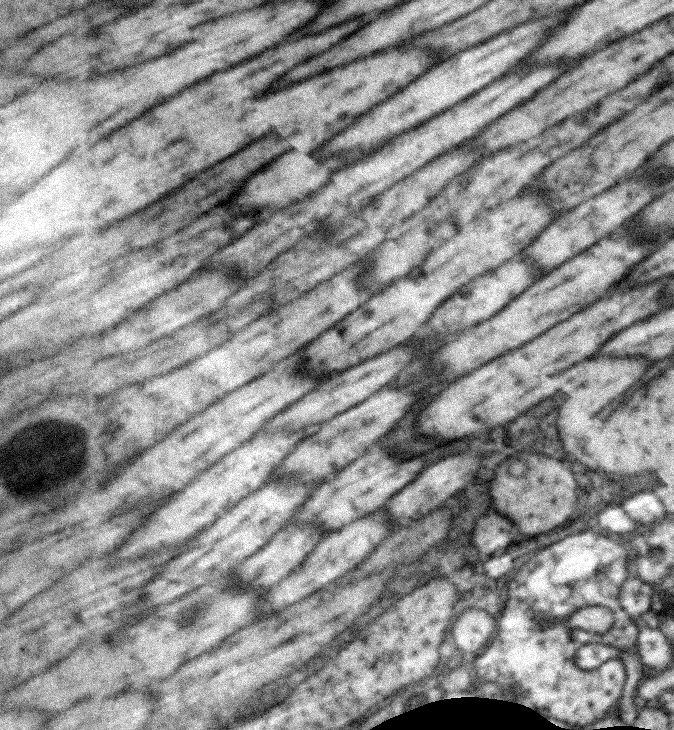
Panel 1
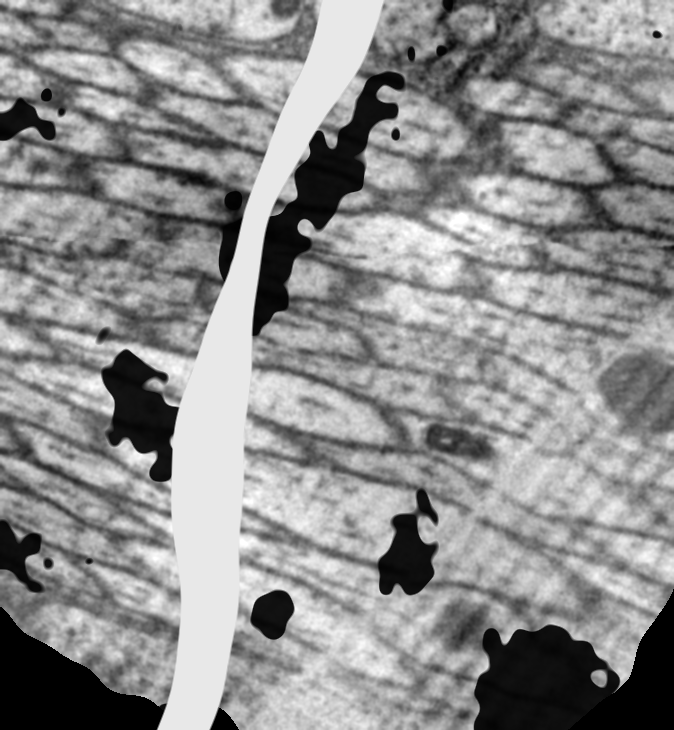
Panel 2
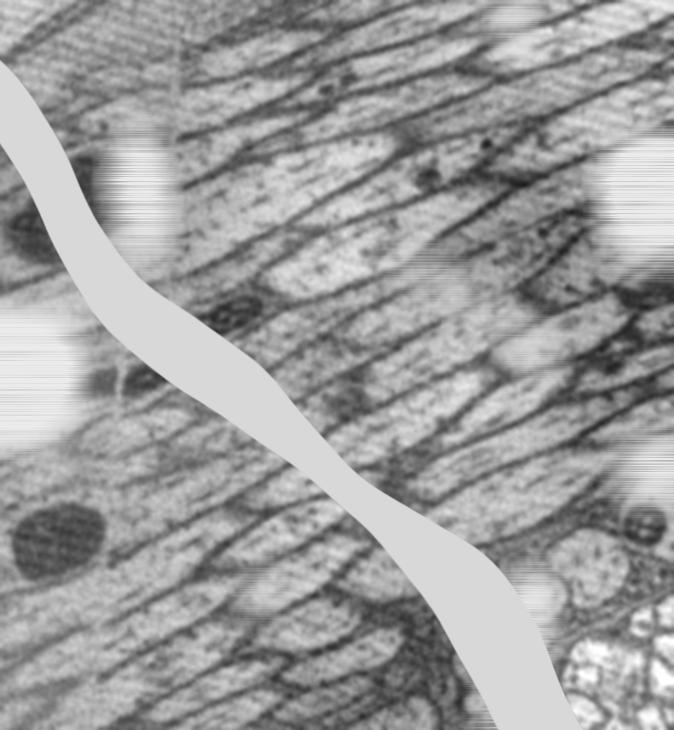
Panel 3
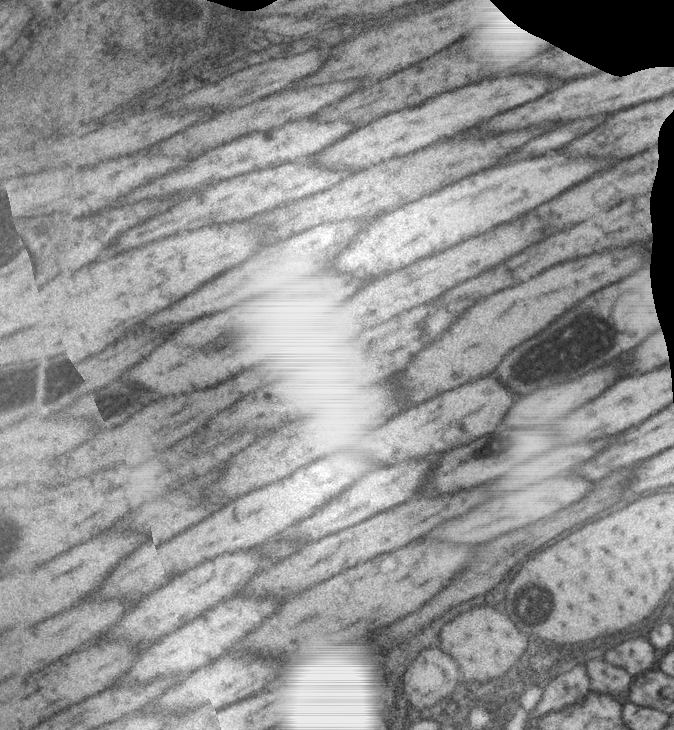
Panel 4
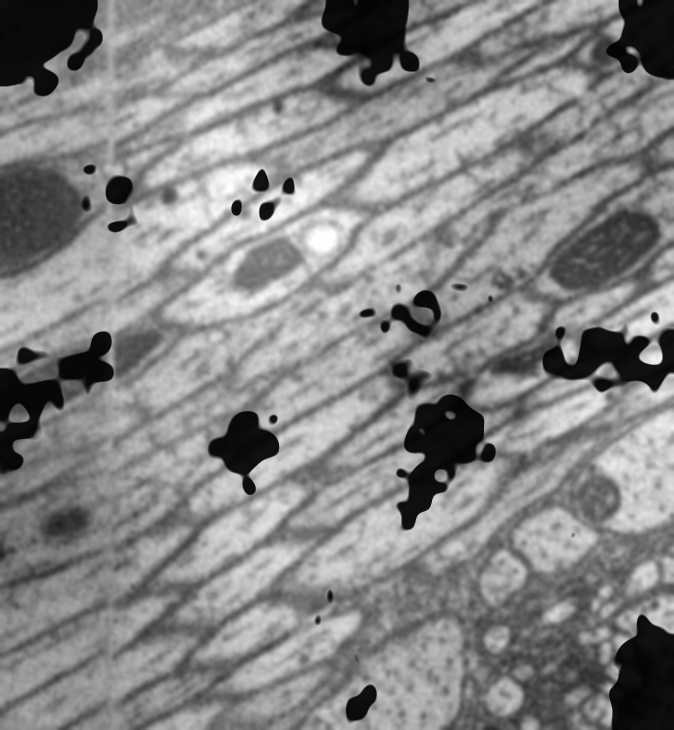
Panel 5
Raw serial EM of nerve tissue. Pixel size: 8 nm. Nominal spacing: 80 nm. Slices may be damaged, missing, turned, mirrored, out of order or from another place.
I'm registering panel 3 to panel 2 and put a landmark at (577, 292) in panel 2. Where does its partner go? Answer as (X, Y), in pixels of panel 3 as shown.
(187, 557)

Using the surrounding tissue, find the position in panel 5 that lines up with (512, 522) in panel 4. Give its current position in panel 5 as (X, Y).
(573, 422)

